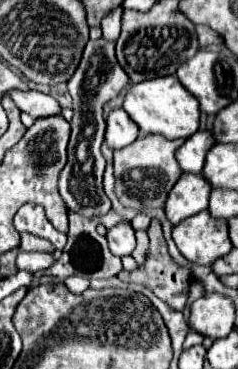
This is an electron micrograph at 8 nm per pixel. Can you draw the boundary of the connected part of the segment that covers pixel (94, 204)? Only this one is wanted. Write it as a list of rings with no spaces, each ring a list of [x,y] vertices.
[[[105,38],[89,40],[79,68],[69,80],[69,94],[73,96],[73,120],[71,120],[71,140],[69,158],[59,176],[59,194],[69,210],[77,210],[85,216],[105,216],[111,210],[111,200],[103,192],[103,170],[105,158],[101,154],[101,144],[105,140],[105,120],[103,104],[117,98],[121,90],[129,84],[129,76],[119,66],[115,58],[115,42]]]

